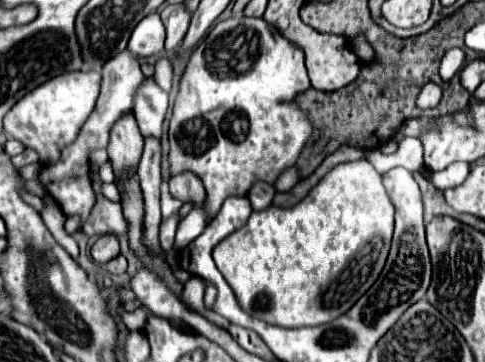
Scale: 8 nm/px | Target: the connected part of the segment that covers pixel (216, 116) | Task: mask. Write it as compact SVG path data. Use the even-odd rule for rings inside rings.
M230 17L220 21L208 31L208 35L194 47L190 61L180 77L178 97L172 109L168 141L170 141L170 177L192 171L200 177L206 189L206 213L210 219L216 217L226 197L244 197L256 181L266 181L274 185L278 175L292 167L306 145L312 125L308 117L298 109L294 97L310 87L310 79L304 67L304 53L278 33L274 39L274 29L256 17ZM228 113L244 113L248 121L248 131L242 141L230 141L230 127L226 127Z

